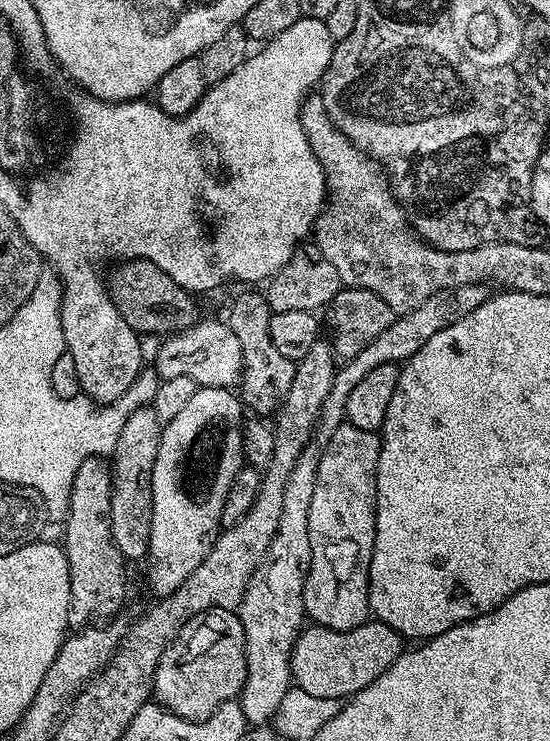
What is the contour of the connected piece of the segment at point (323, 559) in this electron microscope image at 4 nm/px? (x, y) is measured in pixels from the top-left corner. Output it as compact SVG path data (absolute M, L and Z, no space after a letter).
M345 423L334 430L334 438L326 446L318 462L318 478L314 482L314 498L310 498L310 554L308 577L304 583L304 610L313 625L349 632L369 619L368 571L376 533L376 467L380 457L380 436L358 430Z

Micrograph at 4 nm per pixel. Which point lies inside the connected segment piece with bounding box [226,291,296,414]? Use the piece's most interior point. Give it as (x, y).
(267, 375)

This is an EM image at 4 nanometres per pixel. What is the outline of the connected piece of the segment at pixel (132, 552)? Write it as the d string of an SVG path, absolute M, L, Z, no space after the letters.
M150 406L132 408L122 434L118 434L118 446L110 456L112 469L112 493L110 494L110 534L124 555L125 561L143 561L150 546L152 525L152 475L158 458L158 446L164 433L158 414Z

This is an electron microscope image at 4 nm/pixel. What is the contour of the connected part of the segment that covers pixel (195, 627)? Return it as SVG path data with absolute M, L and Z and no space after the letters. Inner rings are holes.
M207 608L202 614L190 618L172 639L172 645L162 654L158 670L152 675L155 703L178 718L205 720L227 702L236 700L246 682L246 638L239 615L231 608Z

